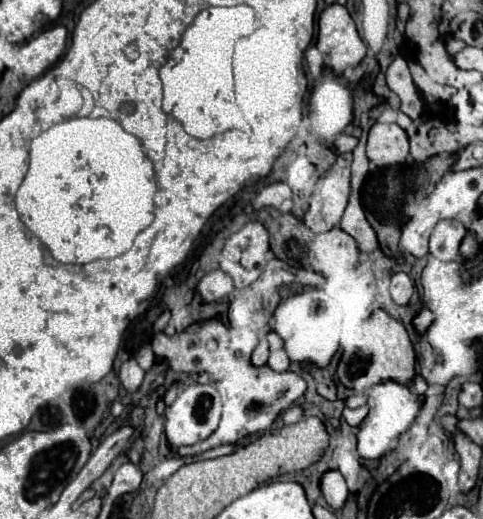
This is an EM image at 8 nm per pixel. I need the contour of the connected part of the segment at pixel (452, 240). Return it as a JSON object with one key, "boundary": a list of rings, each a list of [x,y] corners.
{"boundary":[[[456,219],[440,221],[430,237],[430,255],[440,261],[458,261],[460,243],[466,237],[466,227]]]}

